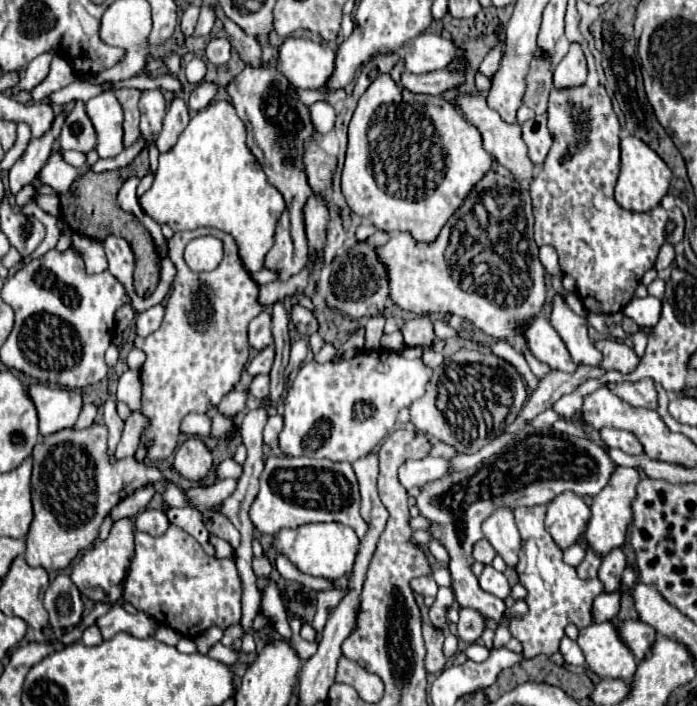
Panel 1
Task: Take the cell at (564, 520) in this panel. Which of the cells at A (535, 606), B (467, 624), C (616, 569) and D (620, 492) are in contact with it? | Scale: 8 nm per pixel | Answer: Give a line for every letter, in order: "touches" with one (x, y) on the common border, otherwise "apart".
A: touches (548, 531)
B: apart
C: apart
D: touches (587, 522)

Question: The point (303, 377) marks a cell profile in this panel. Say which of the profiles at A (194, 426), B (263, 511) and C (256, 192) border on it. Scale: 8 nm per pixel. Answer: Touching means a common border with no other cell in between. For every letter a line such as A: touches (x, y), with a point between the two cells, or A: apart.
A: apart
B: touches (317, 458)
C: apart

